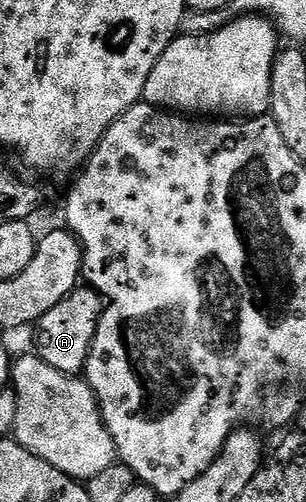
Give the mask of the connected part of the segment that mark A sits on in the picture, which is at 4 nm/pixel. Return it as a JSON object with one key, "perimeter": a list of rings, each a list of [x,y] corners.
{"perimeter":[[[78,288],[71,291],[51,312],[47,312],[35,324],[37,330],[37,347],[35,353],[51,368],[64,374],[80,375],[85,368],[95,332],[99,328],[101,313],[105,310],[106,301],[92,288]]]}

